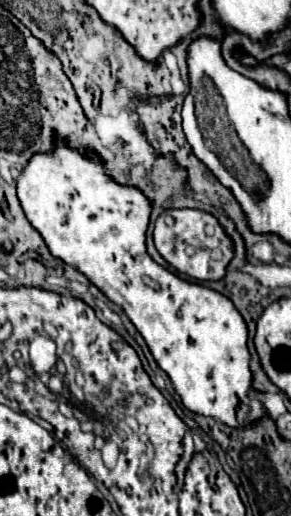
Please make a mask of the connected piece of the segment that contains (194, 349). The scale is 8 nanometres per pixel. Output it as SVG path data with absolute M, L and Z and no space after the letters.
M58 140L50 152L34 154L28 160L20 178L16 180L16 194L26 218L42 234L48 250L62 262L80 270L114 304L124 308L126 316L144 336L154 360L170 376L176 394L190 412L212 416L230 428L240 428L236 420L236 410L240 404L252 402L252 418L246 422L246 426L252 426L256 420L266 416L264 404L258 398L250 400L254 386L250 370L248 326L244 318L220 292L214 292L202 284L180 280L150 258L146 252L146 230L152 202L138 186L120 184L110 178L104 170L104 160L100 154L88 148L72 148L66 140Z

